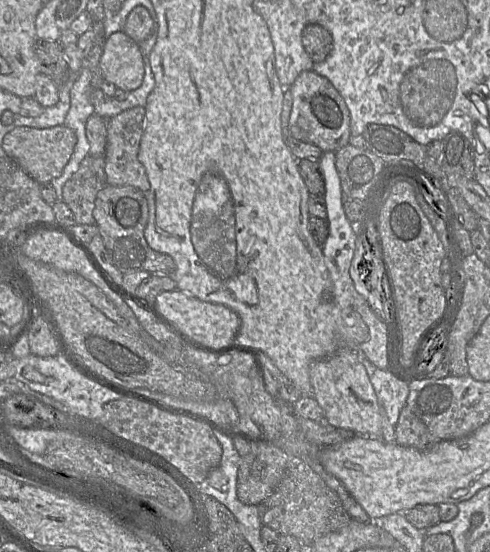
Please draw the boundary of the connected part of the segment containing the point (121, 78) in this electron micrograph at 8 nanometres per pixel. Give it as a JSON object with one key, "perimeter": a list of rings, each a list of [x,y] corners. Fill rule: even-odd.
{"perimeter":[[[124,31],[111,34],[105,41],[100,68],[106,81],[126,92],[137,89],[144,78],[140,45]]]}

